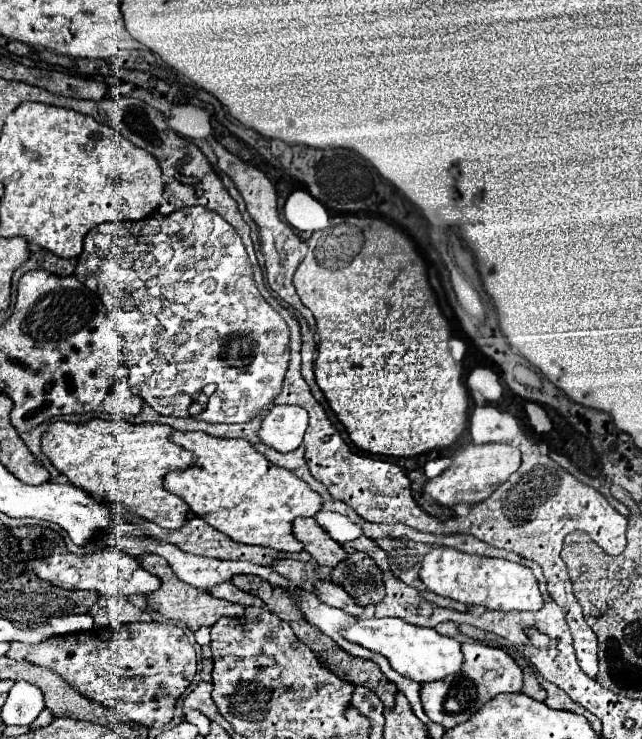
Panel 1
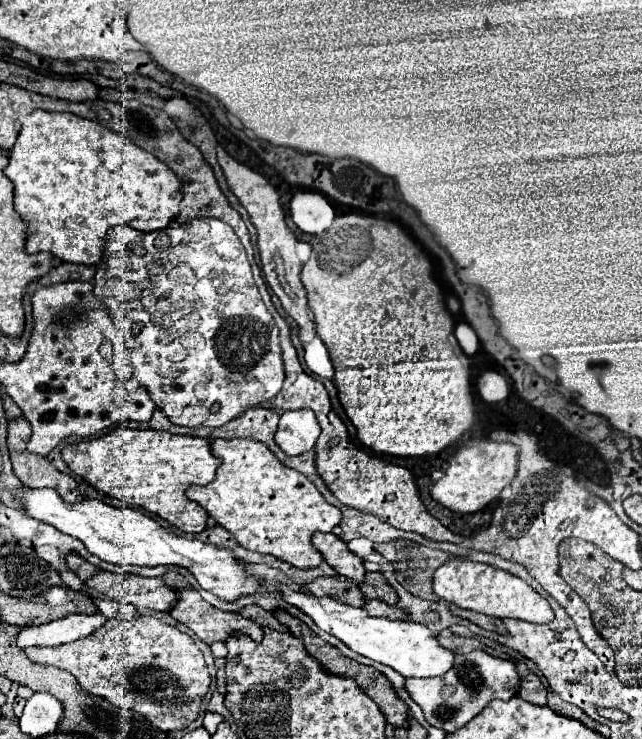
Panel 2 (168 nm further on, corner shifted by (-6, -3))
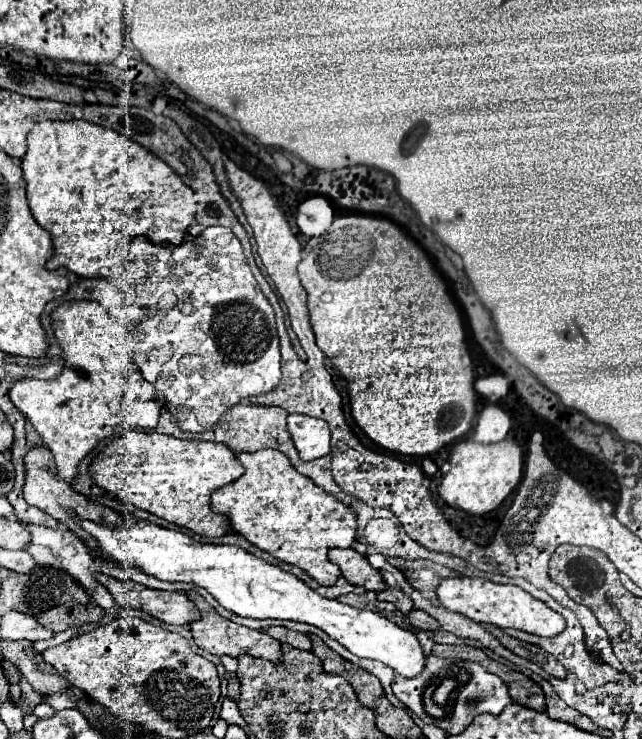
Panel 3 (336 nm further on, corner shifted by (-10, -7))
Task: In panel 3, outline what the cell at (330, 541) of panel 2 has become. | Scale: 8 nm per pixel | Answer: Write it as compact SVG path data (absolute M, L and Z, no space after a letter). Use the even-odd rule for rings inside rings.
M331 548L329 552L329 560L333 564L337 564L341 568L341 576L349 580L349 584L353 586L361 586L365 590L383 590L385 582L379 574L379 570L375 570L367 558L359 552L355 552L353 548Z

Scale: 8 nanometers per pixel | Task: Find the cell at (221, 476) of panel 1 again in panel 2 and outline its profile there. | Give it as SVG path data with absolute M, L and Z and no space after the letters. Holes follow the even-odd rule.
M251 438L213 440L213 454L223 460L217 476L207 486L191 486L187 498L201 504L211 518L227 528L247 550L271 554L297 568L315 568L323 556L311 544L315 532L333 532L341 522L341 510L331 506L313 482L279 462L261 442Z

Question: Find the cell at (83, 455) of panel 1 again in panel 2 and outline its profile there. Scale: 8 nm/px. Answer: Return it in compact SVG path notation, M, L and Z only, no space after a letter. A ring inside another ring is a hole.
M119 428L113 430L101 438L93 438L93 440L83 440L77 444L71 444L63 450L63 460L67 462L67 466L79 474L83 480L87 480L91 486L95 486L97 490L105 492L108 496L115 496L125 504L131 506L139 506L147 512L157 514L159 518L171 522L173 526L177 526L181 532L203 532L209 520L209 514L197 504L191 502L185 496L185 490L189 486L195 484L207 484L215 478L215 472L221 464L221 460L217 456L213 456L211 452L211 442L205 438L195 438L195 436L175 436L169 434L165 430L133 430L133 428Z

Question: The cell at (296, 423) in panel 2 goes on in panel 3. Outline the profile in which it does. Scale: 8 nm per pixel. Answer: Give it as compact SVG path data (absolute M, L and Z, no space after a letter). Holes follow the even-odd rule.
M289 414L287 430L301 460L315 460L329 454L329 426L325 420L307 414Z

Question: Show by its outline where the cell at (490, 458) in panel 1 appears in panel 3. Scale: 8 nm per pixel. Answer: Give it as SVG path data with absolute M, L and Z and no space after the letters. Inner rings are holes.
M505 438L495 444L461 440L453 446L449 464L451 464L449 474L437 486L439 496L449 506L459 508L467 514L487 514L495 510L519 484L523 476L523 450L511 438Z

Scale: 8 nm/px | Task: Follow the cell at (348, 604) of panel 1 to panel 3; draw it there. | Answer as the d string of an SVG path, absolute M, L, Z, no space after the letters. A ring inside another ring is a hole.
M411 610L405 620L415 628L415 630L439 630L439 622L435 622L429 614L421 610Z

